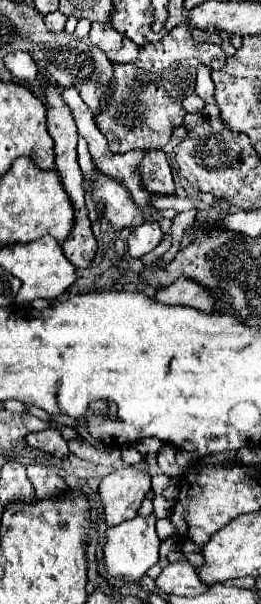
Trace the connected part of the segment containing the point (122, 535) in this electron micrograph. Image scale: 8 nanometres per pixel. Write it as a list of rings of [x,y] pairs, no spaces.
[[[136,516],[128,522],[122,522],[106,532],[106,546],[104,546],[104,560],[106,570],[112,576],[124,578],[128,582],[138,582],[154,564],[158,564],[158,546],[160,538],[156,534],[156,516]]]

